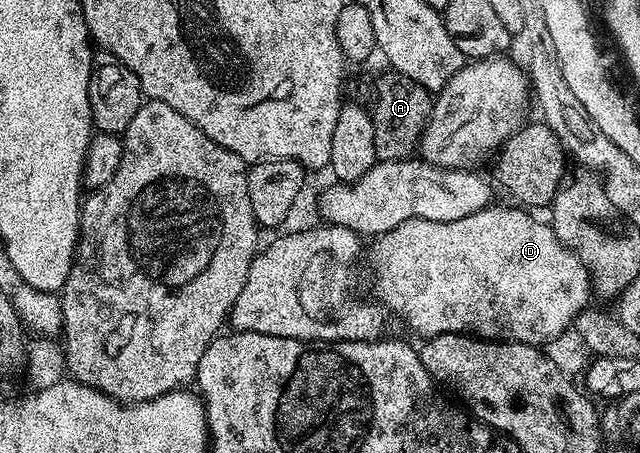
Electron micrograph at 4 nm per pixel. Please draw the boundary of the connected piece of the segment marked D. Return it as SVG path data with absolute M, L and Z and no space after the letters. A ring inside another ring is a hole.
M491 206L481 208L466 218L456 218L452 222L432 222L431 220L409 220L392 230L383 232L373 241L374 249L370 252L370 264L374 267L374 288L378 291L377 299L387 313L399 316L418 338L439 336L445 332L460 332L477 334L483 340L513 340L516 344L532 344L545 346L556 338L562 331L571 327L577 315L591 303L592 281L590 272L582 259L572 249L564 247L560 238L551 230L549 223L537 220L537 215L531 214L525 207L497 208Z

